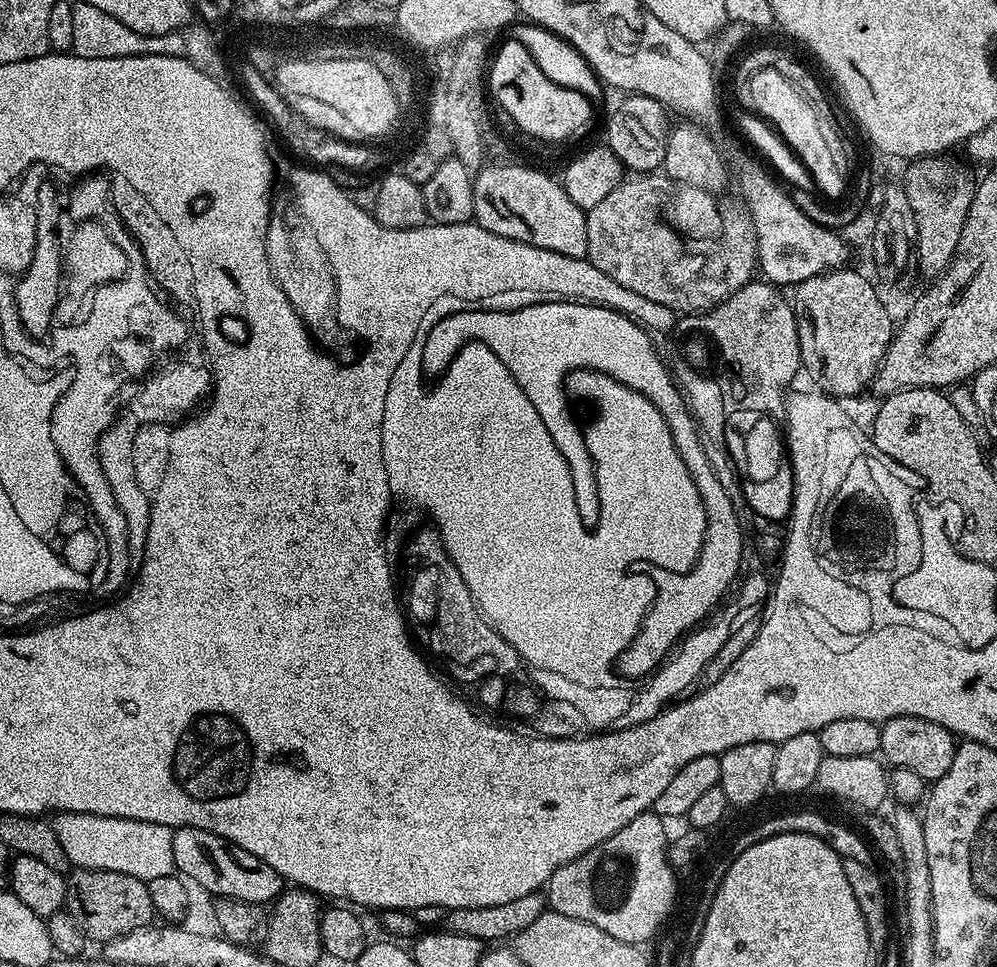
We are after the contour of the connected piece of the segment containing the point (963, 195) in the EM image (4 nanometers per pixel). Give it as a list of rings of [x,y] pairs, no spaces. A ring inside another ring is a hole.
[[[948,154],[921,156],[911,161],[908,181],[903,181],[904,193],[910,198],[916,223],[916,263],[919,271],[939,278],[948,271],[950,262],[960,249],[962,226],[976,193],[977,181]]]

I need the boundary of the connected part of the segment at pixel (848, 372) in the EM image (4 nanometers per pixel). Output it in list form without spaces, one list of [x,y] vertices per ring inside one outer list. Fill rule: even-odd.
[[[833,270],[823,272],[814,278],[806,278],[806,282],[795,285],[790,292],[792,313],[796,316],[798,326],[798,342],[800,343],[800,362],[805,373],[812,375],[817,389],[831,397],[845,398],[856,396],[871,385],[876,377],[876,367],[888,349],[894,335],[894,321],[886,314],[882,302],[878,302],[878,294],[874,290],[871,279],[860,272],[849,270]]]

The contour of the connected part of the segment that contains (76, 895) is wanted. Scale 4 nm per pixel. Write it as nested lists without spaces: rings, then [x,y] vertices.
[[[89,868],[69,871],[66,879],[68,882],[66,911],[74,918],[74,922],[78,922],[78,926],[89,941],[107,942],[114,938],[122,938],[122,934],[147,928],[153,923],[154,911],[145,881],[130,874],[118,874],[114,870]]]

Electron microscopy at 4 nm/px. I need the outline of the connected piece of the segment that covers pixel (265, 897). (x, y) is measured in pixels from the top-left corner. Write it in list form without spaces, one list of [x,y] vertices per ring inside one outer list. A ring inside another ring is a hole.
[[[178,828],[172,833],[174,838],[174,862],[176,872],[185,881],[196,883],[198,887],[213,892],[213,897],[229,896],[231,900],[245,900],[251,904],[268,906],[285,891],[286,882],[274,870],[274,866],[254,858],[250,850],[231,844],[218,834],[201,828]]]

